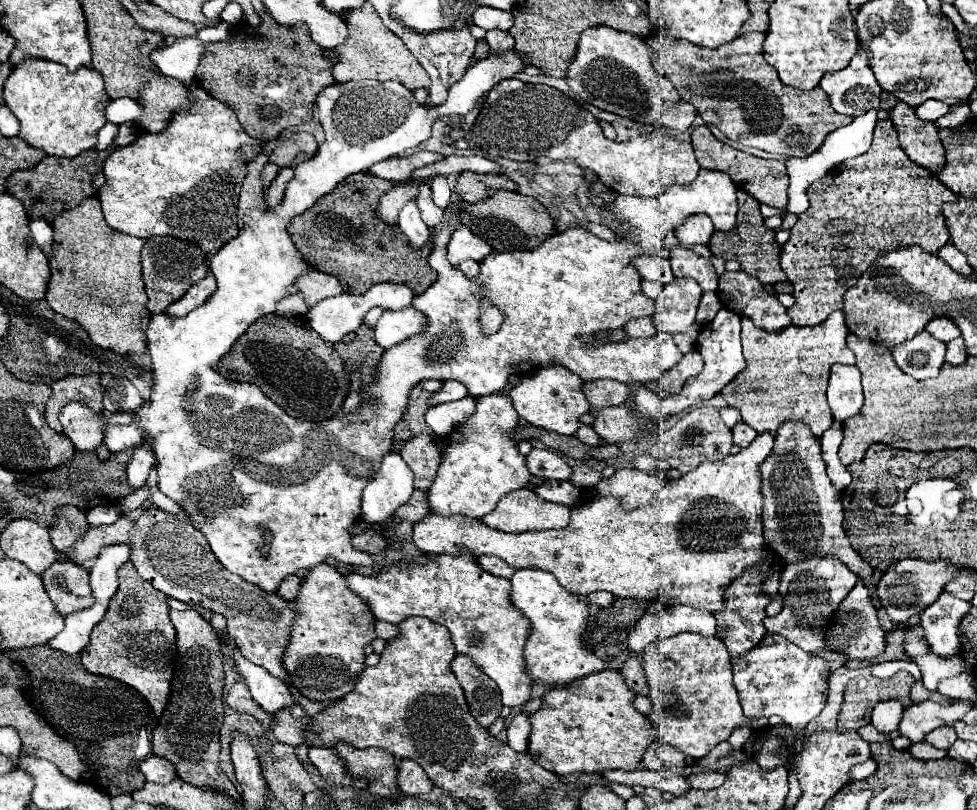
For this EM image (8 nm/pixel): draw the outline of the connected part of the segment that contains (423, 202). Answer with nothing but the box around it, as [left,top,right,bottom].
[417,186,443,229]

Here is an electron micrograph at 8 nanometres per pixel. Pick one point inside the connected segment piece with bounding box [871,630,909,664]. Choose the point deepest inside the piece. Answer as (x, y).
(894, 651)

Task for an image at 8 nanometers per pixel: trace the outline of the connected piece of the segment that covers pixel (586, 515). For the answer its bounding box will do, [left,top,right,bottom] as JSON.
[413,432,773,610]

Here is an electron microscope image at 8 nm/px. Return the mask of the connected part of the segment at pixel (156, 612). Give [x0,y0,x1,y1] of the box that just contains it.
[81,562,175,716]

